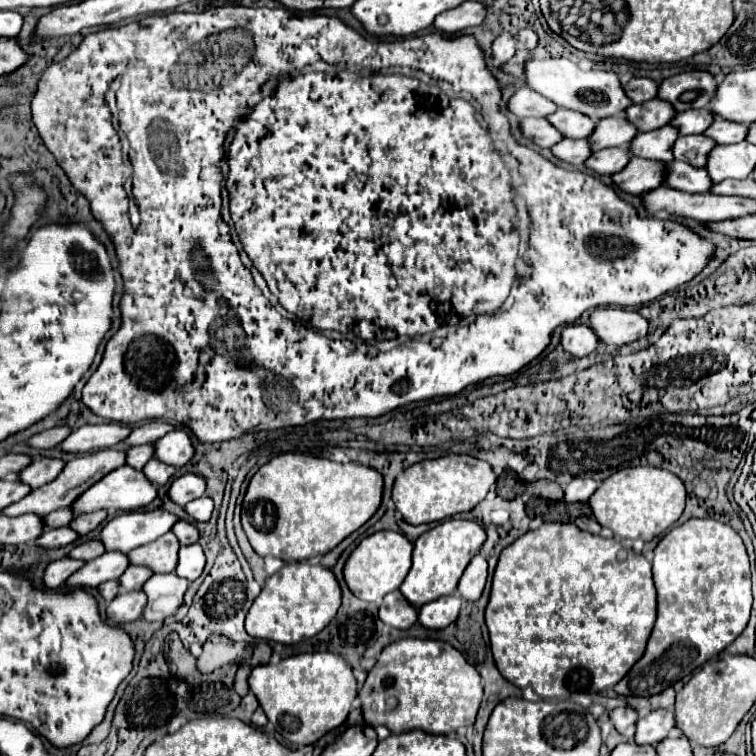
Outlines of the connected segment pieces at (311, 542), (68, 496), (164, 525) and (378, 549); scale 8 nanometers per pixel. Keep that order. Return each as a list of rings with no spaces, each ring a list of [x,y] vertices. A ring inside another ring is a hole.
[[[293,451],[281,453],[257,469],[251,477],[247,493],[243,497],[243,531],[261,557],[277,557],[283,561],[305,561],[315,555],[329,553],[335,545],[339,545],[347,535],[357,531],[371,515],[379,509],[381,503],[383,477],[359,463],[335,463],[327,457],[309,455]]]
[[[103,449],[103,451],[97,451],[97,453],[79,455],[79,457],[65,463],[63,471],[57,475],[57,479],[53,479],[51,483],[47,483],[43,487],[33,489],[27,497],[23,497],[21,501],[9,505],[1,513],[7,515],[7,517],[19,517],[19,515],[25,515],[25,513],[37,513],[37,515],[43,517],[43,515],[47,515],[47,513],[51,513],[55,509],[69,507],[83,491],[87,491],[91,485],[95,485],[99,479],[103,479],[107,473],[111,473],[113,469],[117,469],[121,465],[125,465],[125,451],[117,451],[117,449]]]
[[[155,509],[147,513],[123,513],[113,517],[99,533],[99,541],[105,551],[129,553],[131,549],[151,543],[163,533],[171,531],[171,525],[177,521],[175,515]]]
[[[377,531],[369,537],[365,537],[355,551],[349,555],[345,567],[343,567],[343,575],[345,575],[345,583],[349,587],[349,591],[369,603],[379,603],[387,593],[399,589],[399,585],[403,583],[405,575],[409,573],[411,567],[411,541],[395,531]]]

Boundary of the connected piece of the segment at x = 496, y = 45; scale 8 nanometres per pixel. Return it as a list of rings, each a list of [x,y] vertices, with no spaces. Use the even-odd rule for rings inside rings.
[[[503,33],[503,35],[499,35],[499,37],[493,41],[493,45],[491,45],[493,59],[499,61],[499,63],[509,61],[509,59],[513,57],[515,49],[517,49],[517,37],[511,35],[511,33]]]

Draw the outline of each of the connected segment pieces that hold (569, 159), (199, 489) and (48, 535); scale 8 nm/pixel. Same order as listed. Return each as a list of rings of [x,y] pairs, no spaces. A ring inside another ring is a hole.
[[[561,139],[559,143],[555,143],[551,147],[551,153],[559,161],[565,161],[569,165],[581,167],[583,161],[591,155],[591,149],[587,149],[587,141],[585,139]]]
[[[185,473],[183,477],[173,479],[167,495],[173,503],[185,507],[195,497],[201,497],[205,493],[205,481],[195,473]]]
[[[59,527],[59,529],[47,529],[43,531],[43,537],[39,537],[35,543],[43,549],[57,549],[57,547],[65,547],[71,545],[79,535],[69,529],[69,527]]]

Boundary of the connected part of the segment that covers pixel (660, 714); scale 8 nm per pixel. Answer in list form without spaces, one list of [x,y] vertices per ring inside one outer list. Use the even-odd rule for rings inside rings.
[[[655,709],[647,717],[637,721],[635,743],[637,745],[655,745],[667,737],[667,733],[675,727],[675,717],[671,709]]]

